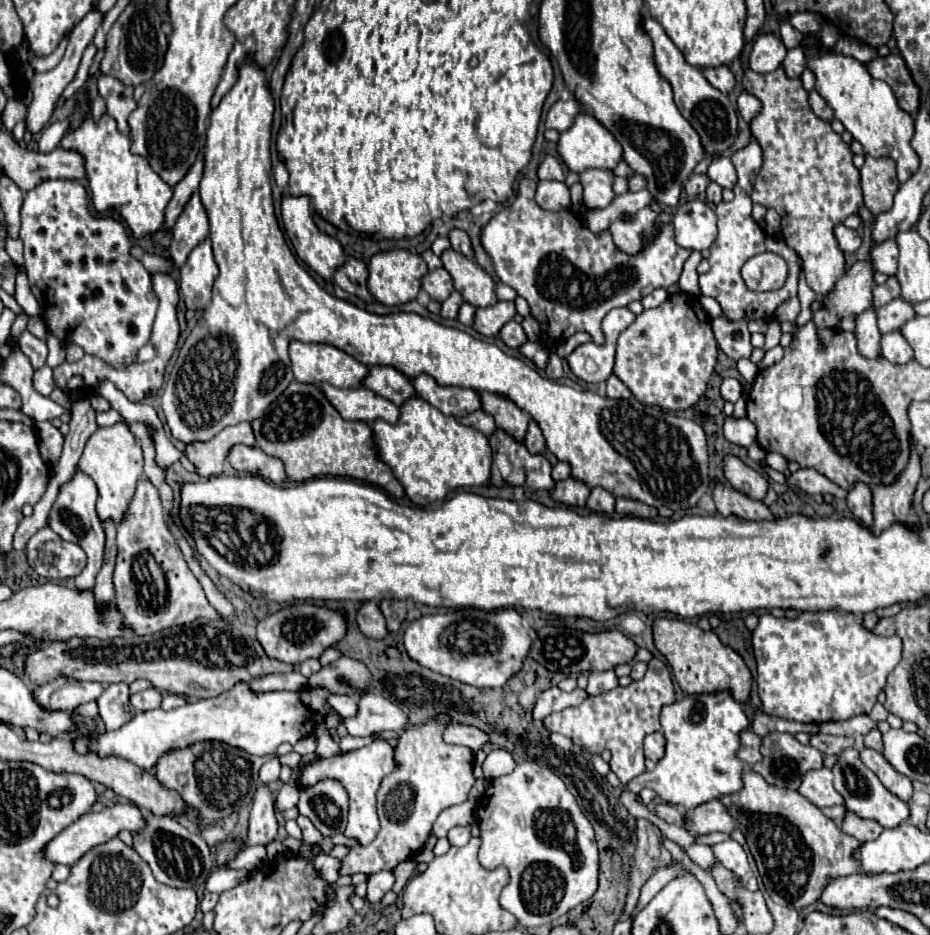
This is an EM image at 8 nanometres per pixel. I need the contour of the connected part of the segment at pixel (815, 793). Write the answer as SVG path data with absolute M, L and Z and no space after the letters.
M822 767L822 769L812 769L804 775L802 785L798 789L812 805L824 809L832 805L844 805L844 797L836 793L832 785L832 771Z

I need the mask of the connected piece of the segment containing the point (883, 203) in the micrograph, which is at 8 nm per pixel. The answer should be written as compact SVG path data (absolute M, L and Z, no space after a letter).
M866 157L866 163L860 171L862 175L862 193L864 193L864 205L872 211L876 217L878 213L886 213L886 209L892 207L894 193L898 191L898 179L896 179L896 165L890 157Z

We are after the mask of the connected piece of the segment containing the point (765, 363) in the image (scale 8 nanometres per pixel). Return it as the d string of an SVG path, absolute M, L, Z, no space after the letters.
M778 345L778 347L766 351L763 359L757 366L760 370L765 369L770 365L774 365L774 363L778 363L782 359L782 355L784 355L784 349Z

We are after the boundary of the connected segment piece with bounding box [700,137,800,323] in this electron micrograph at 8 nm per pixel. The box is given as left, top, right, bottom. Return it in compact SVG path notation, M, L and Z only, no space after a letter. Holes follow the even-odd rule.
M752 137L750 145L744 147L742 151L736 151L732 155L732 163L738 171L738 183L734 187L734 199L730 203L722 201L716 205L716 215L718 215L718 237L716 241L712 243L710 247L710 271L700 275L700 291L702 295L710 295L714 297L726 317L730 317L732 321L752 321L752 319L762 319L762 321L772 321L774 319L774 311L790 297L796 297L798 295L798 255L786 247L784 243L780 243L778 239L770 237L768 233L764 233L758 223L752 219L752 199L750 199L750 193L752 193L752 187L754 187L754 181L756 181L756 175L762 167L762 149L758 145L758 141ZM758 253L776 253L780 257L786 259L788 263L788 277L786 277L786 283L782 289L778 291L770 291L770 293L754 293L746 287L746 283L742 281L742 275L740 275L740 267L754 255Z

